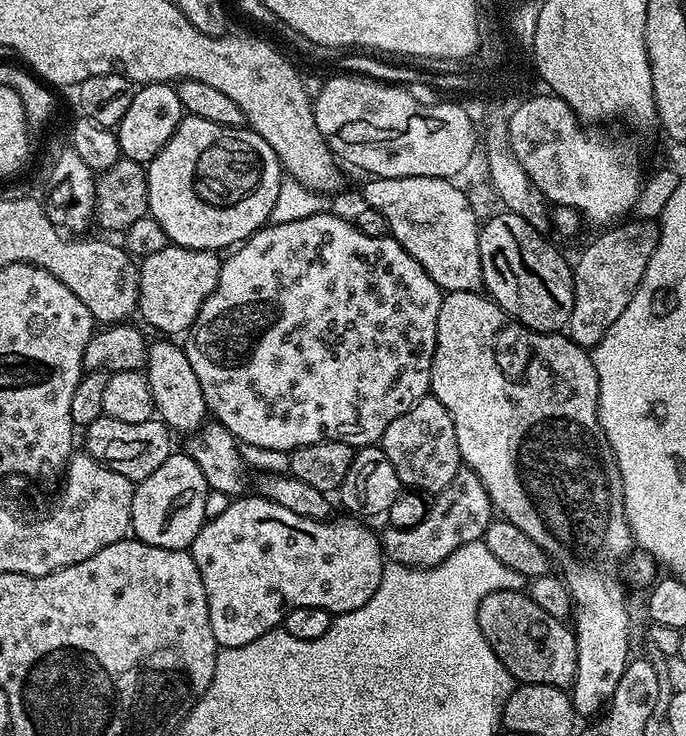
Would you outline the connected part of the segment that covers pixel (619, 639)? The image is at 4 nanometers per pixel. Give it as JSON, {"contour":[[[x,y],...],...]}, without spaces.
{"contour":[[[449,292],[441,299],[440,309],[438,310],[438,330],[436,331],[436,349],[434,350],[434,358],[432,359],[432,383],[430,385],[430,392],[431,395],[438,398],[438,402],[442,402],[442,406],[446,406],[446,410],[450,410],[450,418],[454,418],[454,438],[458,438],[458,450],[460,451],[461,461],[463,461],[471,472],[478,474],[482,486],[486,486],[486,494],[490,494],[490,502],[492,503],[493,509],[495,509],[503,519],[509,520],[514,526],[518,526],[518,530],[522,530],[522,534],[534,538],[534,542],[538,542],[538,546],[542,546],[542,550],[548,555],[553,565],[555,565],[557,569],[561,568],[559,571],[562,573],[562,579],[571,596],[571,603],[574,605],[574,619],[576,618],[576,624],[574,623],[574,631],[576,633],[576,677],[573,678],[570,685],[573,710],[575,715],[580,718],[582,718],[582,716],[592,715],[592,717],[595,717],[597,713],[611,701],[614,690],[618,690],[618,682],[622,678],[622,674],[626,670],[630,659],[630,653],[628,653],[628,596],[624,593],[626,584],[622,579],[621,566],[625,557],[633,551],[634,537],[632,535],[632,527],[628,525],[626,510],[624,509],[624,487],[622,486],[620,471],[618,470],[618,462],[614,458],[614,450],[610,446],[610,442],[606,438],[606,434],[602,430],[600,419],[598,418],[598,374],[594,370],[594,362],[592,361],[589,349],[575,344],[571,336],[567,334],[561,334],[560,332],[536,332],[532,328],[527,328],[525,324],[519,324],[517,320],[513,320],[512,317],[504,313],[491,298],[480,292]]]}

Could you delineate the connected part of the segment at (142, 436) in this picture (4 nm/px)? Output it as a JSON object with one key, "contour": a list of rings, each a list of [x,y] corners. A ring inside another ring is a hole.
{"contour":[[[99,416],[94,422],[90,422],[83,429],[83,451],[93,456],[100,464],[106,464],[118,474],[122,474],[128,480],[139,482],[145,480],[166,458],[173,455],[173,433],[167,424],[159,418],[153,418],[146,422],[118,422],[118,418]]]}

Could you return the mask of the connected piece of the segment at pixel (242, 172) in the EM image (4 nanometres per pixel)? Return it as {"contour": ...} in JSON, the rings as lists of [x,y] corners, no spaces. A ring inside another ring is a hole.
{"contour":[[[185,115],[181,120],[178,130],[170,138],[170,142],[166,142],[166,146],[159,154],[151,160],[146,166],[148,173],[148,211],[147,215],[153,216],[156,220],[156,225],[163,230],[164,235],[169,241],[178,248],[193,248],[194,250],[221,250],[220,248],[231,249],[233,246],[239,246],[253,236],[259,228],[265,227],[270,221],[271,210],[274,207],[274,202],[277,201],[279,186],[282,181],[282,169],[280,160],[274,154],[274,150],[257,132],[253,132],[247,126],[239,128],[227,128],[221,124],[214,122],[206,122],[206,118],[198,118],[197,116]]]}

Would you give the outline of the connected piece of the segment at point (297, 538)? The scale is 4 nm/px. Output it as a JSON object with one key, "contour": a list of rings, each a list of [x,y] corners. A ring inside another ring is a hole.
{"contour":[[[259,494],[241,495],[233,499],[218,514],[218,518],[213,520],[205,519],[204,525],[201,526],[200,532],[194,538],[190,549],[194,562],[198,566],[198,574],[202,574],[202,586],[206,586],[206,602],[210,610],[210,630],[214,630],[214,638],[220,648],[233,648],[234,646],[246,646],[246,642],[254,642],[254,638],[262,638],[262,634],[277,631],[283,625],[286,614],[290,610],[298,610],[298,606],[318,606],[322,610],[333,614],[358,610],[358,606],[366,606],[378,590],[382,582],[382,574],[386,567],[386,557],[382,547],[382,540],[379,535],[376,536],[367,528],[367,523],[361,522],[356,518],[344,518],[348,520],[336,520],[329,518],[327,520],[311,520],[302,514],[294,514],[294,510],[286,510],[286,506],[278,506],[272,500]]]}

